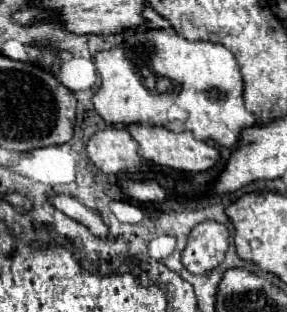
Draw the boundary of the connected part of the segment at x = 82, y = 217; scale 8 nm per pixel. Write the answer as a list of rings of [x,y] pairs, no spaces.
[[[65,194],[53,196],[53,198],[51,198],[51,204],[53,204],[57,210],[61,210],[63,214],[67,214],[69,218],[73,218],[73,220],[85,224],[95,236],[107,238],[107,232],[109,232],[109,230],[107,230],[107,226],[103,224],[101,216],[99,216],[95,210],[83,206],[83,204],[81,204],[79,200],[75,200],[73,196],[65,196]]]

